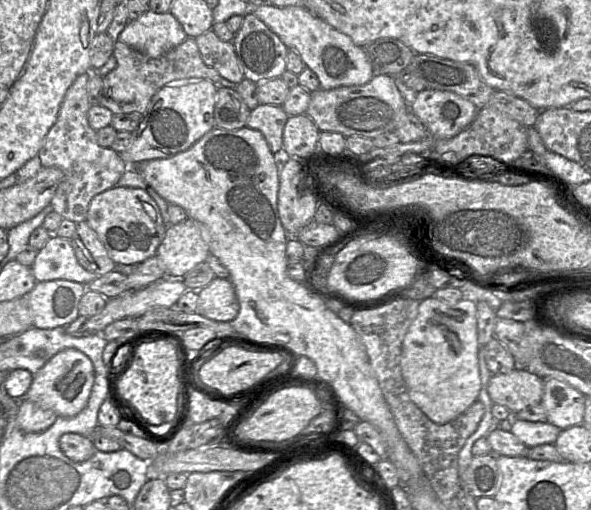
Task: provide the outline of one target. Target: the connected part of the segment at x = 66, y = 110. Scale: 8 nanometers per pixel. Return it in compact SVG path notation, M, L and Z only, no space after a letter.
M90 72L80 74L67 90L57 119L46 135L38 156L42 167L56 167L63 172L55 194L50 202L52 211L63 219L80 223L86 220L89 204L98 194L116 186L128 168L121 155L111 147L101 147L96 131L88 121L91 104L88 99Z

